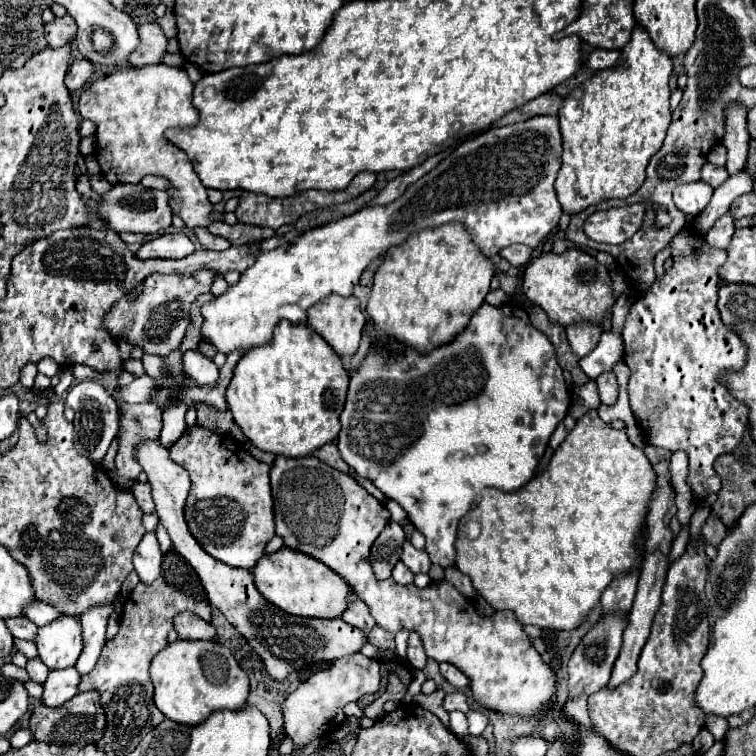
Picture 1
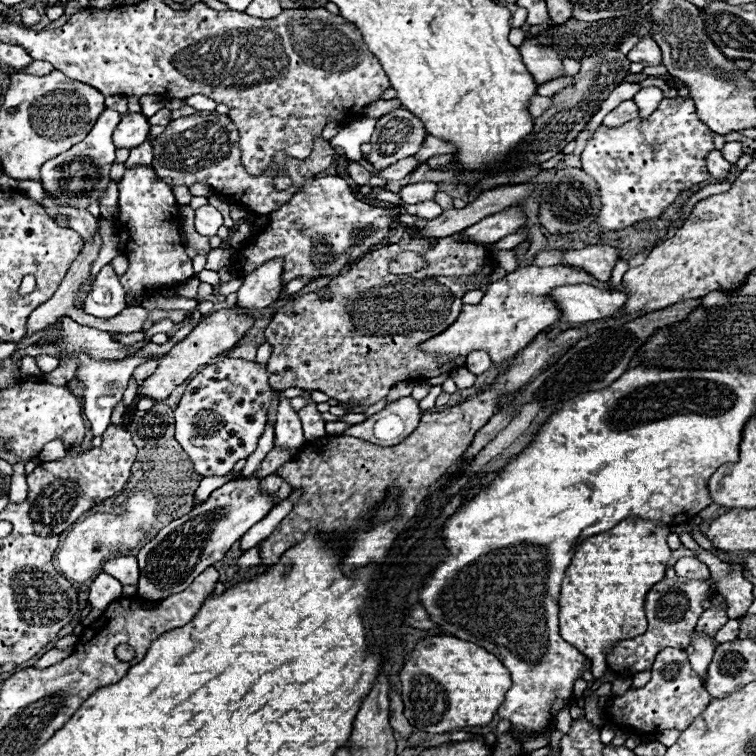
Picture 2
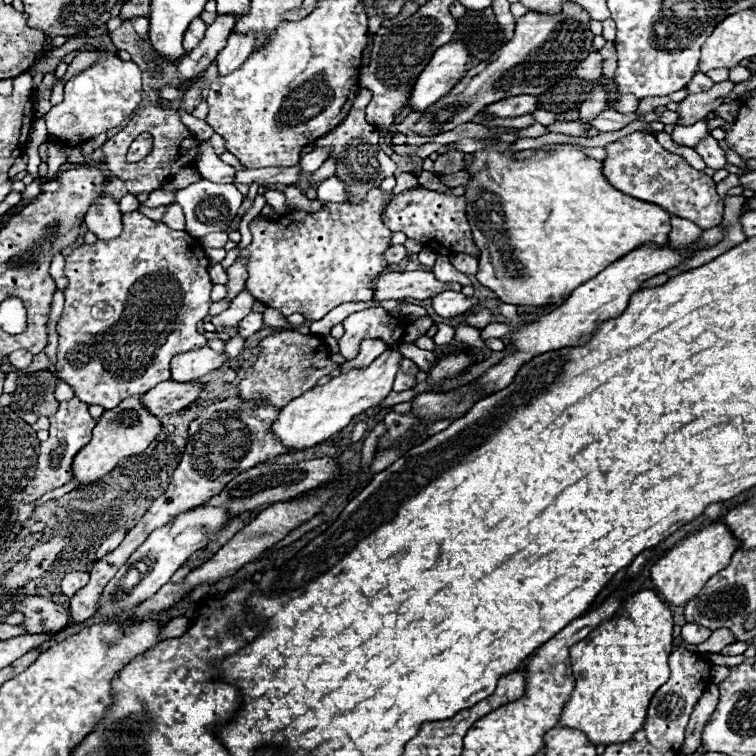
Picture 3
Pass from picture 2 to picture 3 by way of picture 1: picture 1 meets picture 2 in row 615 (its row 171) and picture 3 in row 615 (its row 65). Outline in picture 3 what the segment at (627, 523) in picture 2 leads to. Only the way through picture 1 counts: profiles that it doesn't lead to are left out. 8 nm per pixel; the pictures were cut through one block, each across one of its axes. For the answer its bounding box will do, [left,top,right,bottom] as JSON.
[560,590,672,746]

